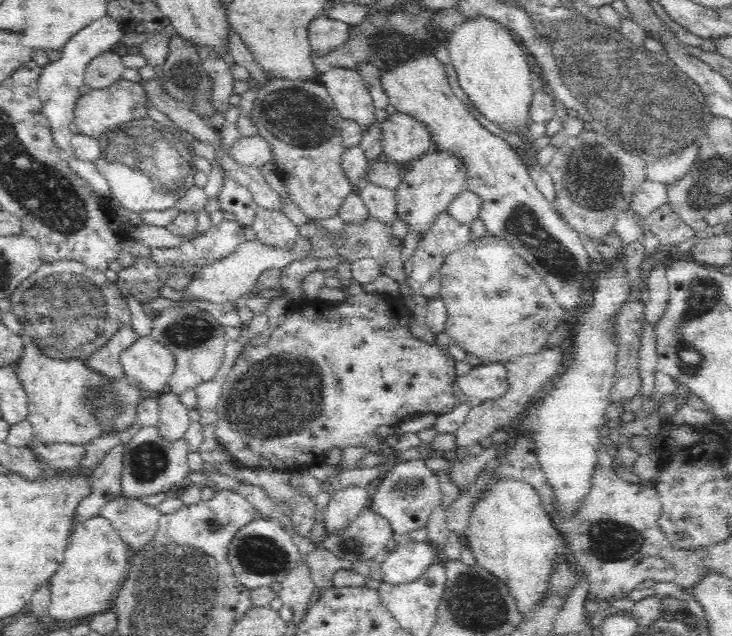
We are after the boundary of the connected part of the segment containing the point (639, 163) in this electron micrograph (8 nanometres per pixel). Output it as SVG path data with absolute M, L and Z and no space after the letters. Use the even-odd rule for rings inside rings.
M587 126L577 136L569 137L553 155L545 171L550 174L555 186L557 210L567 218L569 226L575 232L585 232L596 239L608 232L613 234L616 214L631 206L635 188L647 178L647 163L639 154L628 152L622 144L594 126Z

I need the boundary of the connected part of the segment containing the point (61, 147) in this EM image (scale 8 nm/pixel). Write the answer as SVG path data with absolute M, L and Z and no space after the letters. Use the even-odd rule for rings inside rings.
M109 15L97 19L95 22L88 24L78 33L72 34L66 44L61 49L61 58L56 61L50 61L44 65L43 73L40 75L39 81L35 90L40 97L42 103L42 114L48 119L53 139L58 144L58 153L78 176L82 177L100 197L109 199L110 189L109 182L106 177L98 170L92 162L86 162L78 159L74 155L72 147L67 143L72 135L71 124L75 119L75 108L80 95L80 86L84 84L84 70L86 65L98 55L104 54L106 51L113 52L119 39L122 37L123 31L120 29L120 24Z

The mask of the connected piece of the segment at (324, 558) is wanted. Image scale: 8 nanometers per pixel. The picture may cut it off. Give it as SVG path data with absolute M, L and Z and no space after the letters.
M320 542L314 544L316 546L315 551L312 551L306 557L311 568L311 577L313 578L315 590L323 593L333 587L332 576L337 570L352 569L354 563L341 561L332 556L332 553L324 550Z

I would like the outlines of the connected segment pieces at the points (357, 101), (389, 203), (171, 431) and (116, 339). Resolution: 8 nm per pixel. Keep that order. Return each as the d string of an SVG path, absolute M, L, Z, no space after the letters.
M333 66L318 79L328 89L343 119L354 119L366 127L374 119L372 99L355 68Z
M363 181L359 185L358 191L366 203L369 214L390 223L390 225L393 224L397 212L395 197L397 189L386 188L370 181Z
M164 391L157 395L159 403L159 421L156 424L160 435L168 441L176 441L185 437L191 419L190 410L180 402L180 395Z
M132 324L121 328L112 335L104 346L94 350L92 355L84 360L85 366L97 376L106 378L106 381L118 382L126 380L126 375L121 366L122 352L139 339Z

